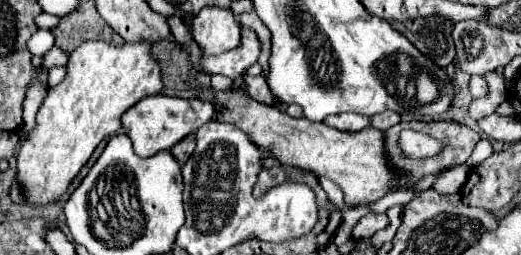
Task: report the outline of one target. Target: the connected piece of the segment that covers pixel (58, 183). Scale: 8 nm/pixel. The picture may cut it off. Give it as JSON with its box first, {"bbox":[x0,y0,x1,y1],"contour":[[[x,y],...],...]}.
{"bbox":[17,39,163,205],"contour":[[[91,39],[71,53],[67,77],[47,91],[37,113],[37,127],[17,153],[17,181],[23,185],[29,205],[57,201],[89,161],[95,147],[121,129],[121,115],[143,97],[157,95],[163,89],[161,67],[151,47],[151,43],[143,41],[115,47]]]}

